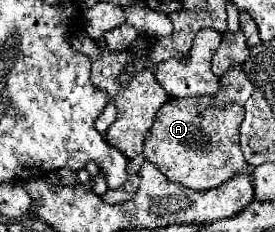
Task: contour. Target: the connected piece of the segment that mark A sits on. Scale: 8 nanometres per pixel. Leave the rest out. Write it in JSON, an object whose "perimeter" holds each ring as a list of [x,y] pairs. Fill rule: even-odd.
{"perimeter":[[[211,95],[171,99],[155,115],[143,143],[143,157],[155,163],[171,183],[195,191],[219,187],[223,181],[249,169],[239,147],[239,125],[243,123],[243,115],[243,105],[227,103],[215,107]]]}

